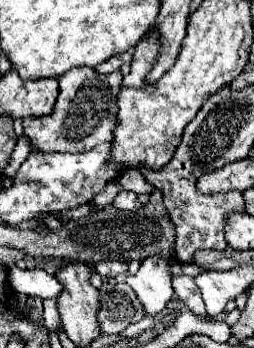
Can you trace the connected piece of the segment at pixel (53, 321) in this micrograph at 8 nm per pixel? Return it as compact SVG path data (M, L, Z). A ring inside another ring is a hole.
M44 300L44 326L48 330L58 330L58 326L60 326L56 300Z

